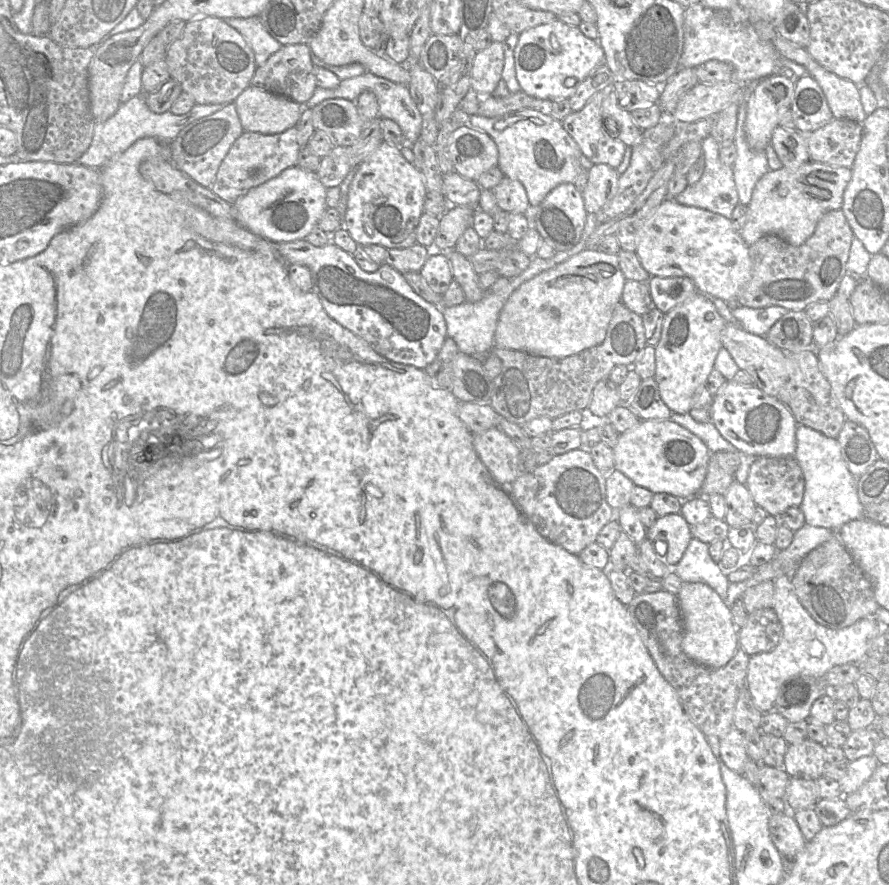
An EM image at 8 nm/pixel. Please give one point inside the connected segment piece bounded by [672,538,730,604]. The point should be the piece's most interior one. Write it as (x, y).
(696, 565)

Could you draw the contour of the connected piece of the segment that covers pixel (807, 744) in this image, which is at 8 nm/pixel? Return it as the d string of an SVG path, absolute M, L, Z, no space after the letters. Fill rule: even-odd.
M808 738L788 745L783 768L790 777L816 780L824 776L824 766L824 745Z

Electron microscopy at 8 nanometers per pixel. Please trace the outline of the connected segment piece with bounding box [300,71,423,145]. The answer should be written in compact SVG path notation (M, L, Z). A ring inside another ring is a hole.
M368 71L361 76L341 80L335 89L325 89L317 87L312 97L305 103L300 104L313 108L315 105L327 99L342 98L355 101L364 91L371 91L375 94L379 107L379 115L381 118L388 118L395 121L401 128L408 145L413 145L420 137L422 127L422 115L419 112L415 102L413 101L409 88L406 85L394 83L388 79L378 77Z

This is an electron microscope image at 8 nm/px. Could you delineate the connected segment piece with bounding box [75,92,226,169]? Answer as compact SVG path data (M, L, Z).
M144 92L129 101L121 103L116 113L104 122L96 123L92 142L87 151L75 162L80 165L100 169L110 160L127 150L140 138L153 137L162 143L170 144L188 124L208 116L226 104L195 104L189 112L175 115L171 111L156 114L149 109Z

